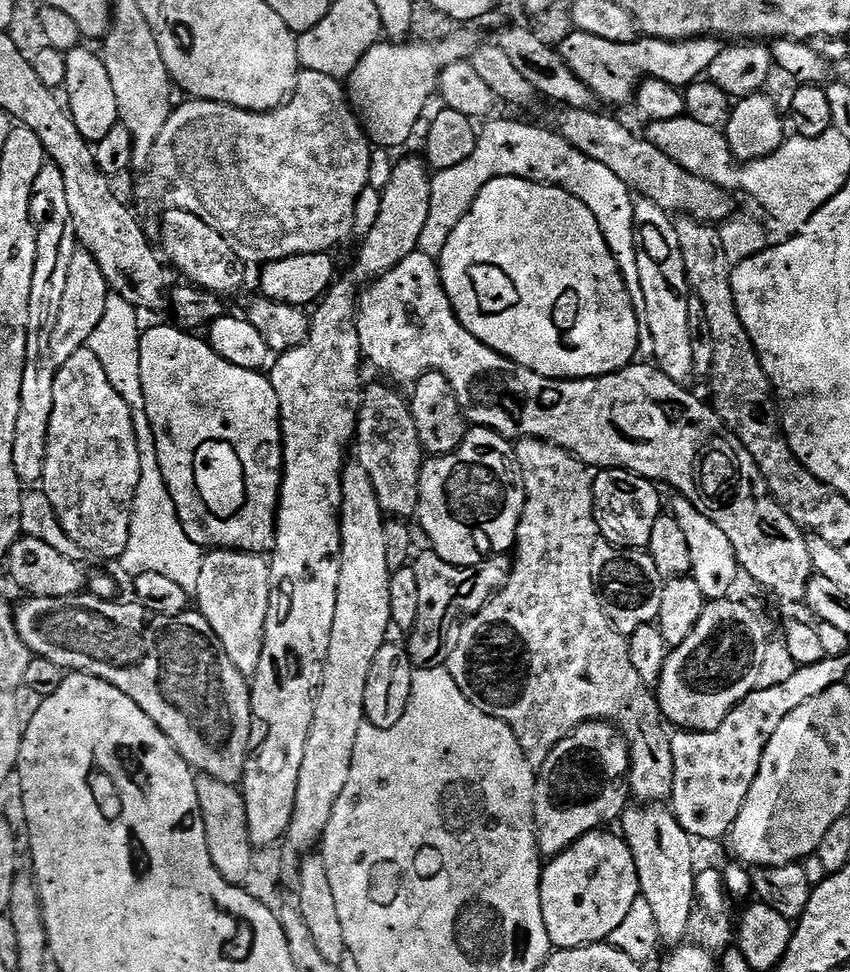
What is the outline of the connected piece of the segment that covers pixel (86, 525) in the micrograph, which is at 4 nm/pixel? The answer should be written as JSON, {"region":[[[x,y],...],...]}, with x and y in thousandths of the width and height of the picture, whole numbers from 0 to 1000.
{"region":[[[104,357],[93,358],[91,362],[82,364],[82,368],[78,368],[75,374],[66,379],[64,401],[61,402],[61,425],[59,426],[59,442],[56,443],[56,458],[54,459],[54,479],[52,480],[49,505],[54,513],[59,516],[64,529],[73,541],[73,545],[82,553],[82,558],[92,558],[95,569],[104,571],[105,568],[106,571],[114,572],[118,576],[140,577],[148,566],[148,558],[153,558],[155,517],[160,511],[162,496],[165,495],[165,468],[162,467],[160,448],[158,447],[155,422],[155,419],[153,419],[144,407],[134,401],[134,397],[129,397],[129,393],[125,389],[125,383],[120,381],[120,374],[115,372],[115,368],[111,368],[111,364]]]}

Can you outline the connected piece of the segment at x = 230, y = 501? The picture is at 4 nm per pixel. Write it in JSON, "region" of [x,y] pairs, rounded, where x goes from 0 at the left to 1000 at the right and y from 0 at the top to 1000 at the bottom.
{"region":[[[201,332],[198,333],[184,333],[180,337],[171,336],[165,343],[165,380],[167,381],[165,406],[167,419],[172,422],[179,439],[186,479],[191,484],[191,492],[195,496],[200,512],[209,525],[214,545],[219,545],[219,553],[224,553],[224,558],[228,558],[236,566],[274,564],[276,568],[314,569],[325,553],[325,521],[329,516],[329,491],[334,485],[334,450],[329,448],[327,405],[322,405],[319,390],[309,382],[285,381],[285,377],[275,377],[275,372],[266,372],[266,368],[261,368],[245,355],[244,349],[235,347],[234,350],[231,347],[234,345],[211,335],[204,335]]]}

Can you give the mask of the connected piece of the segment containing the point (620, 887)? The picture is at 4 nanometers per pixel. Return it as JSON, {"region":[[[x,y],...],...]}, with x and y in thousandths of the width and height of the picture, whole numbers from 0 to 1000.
{"region":[[[716,854],[691,856],[680,862],[665,877],[648,882],[639,890],[635,898],[635,923],[638,924],[638,944],[642,949],[642,961],[647,961],[651,976],[684,975],[691,971],[712,970],[735,948],[741,932],[754,923],[751,907],[751,891],[746,891],[746,879],[733,859],[725,860]]]}

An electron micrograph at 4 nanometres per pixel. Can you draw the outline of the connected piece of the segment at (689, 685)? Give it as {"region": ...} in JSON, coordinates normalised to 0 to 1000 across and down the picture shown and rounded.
{"region":[[[861,616],[829,620],[825,636],[816,648],[812,649],[812,654],[785,672],[776,700],[769,705],[769,713],[781,741],[787,746],[795,745],[791,747],[796,750],[829,753],[849,747],[861,727],[873,722],[873,718],[878,718],[889,708],[892,689],[895,688],[896,675],[906,659],[906,653],[899,647],[893,632],[882,622]]]}

